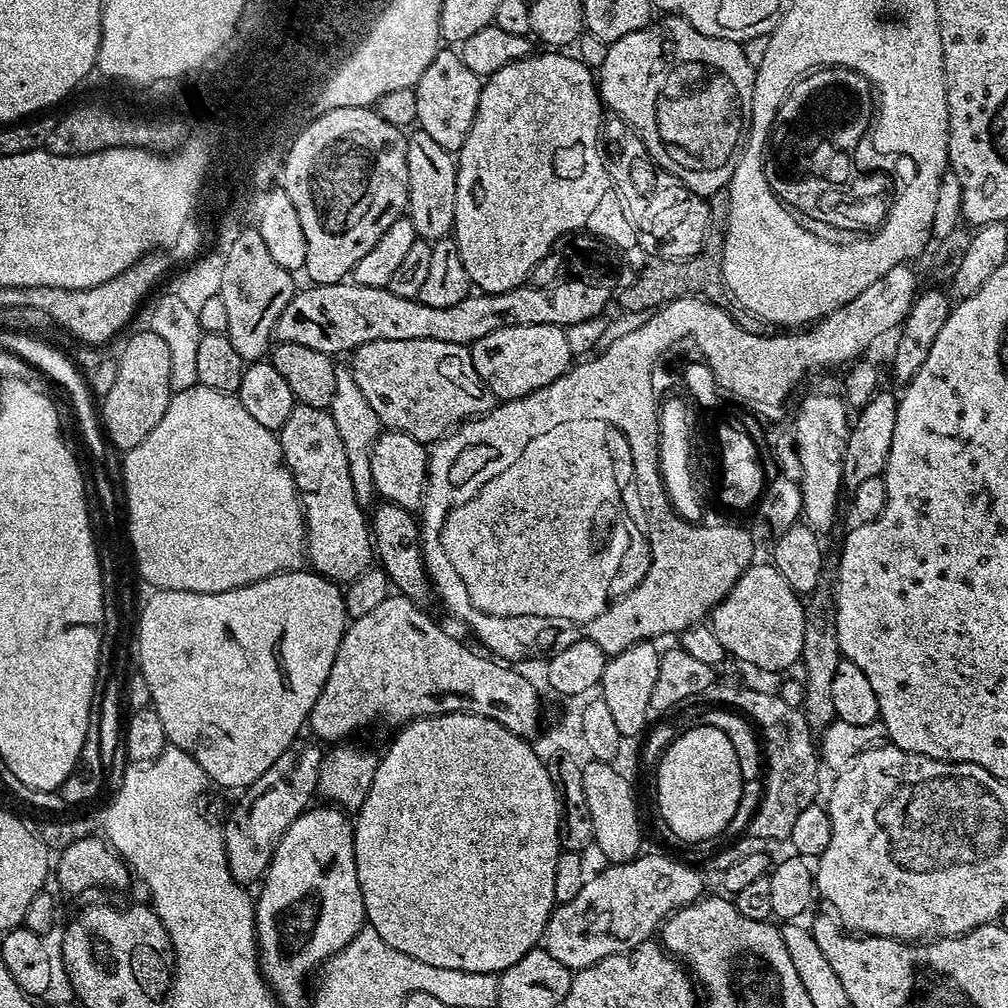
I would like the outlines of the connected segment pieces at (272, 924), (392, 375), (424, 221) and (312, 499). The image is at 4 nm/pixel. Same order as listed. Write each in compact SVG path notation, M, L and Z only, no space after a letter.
M308 810L299 815L279 840L263 882L260 897L257 895L254 900L260 966L281 1005L300 1004L308 975L315 973L328 957L340 952L366 923L366 897L356 869L353 821L340 812L333 816L315 816Z
M430 337L382 338L364 342L355 352L361 378L390 407L416 420L460 422L483 413L493 403L493 393L480 379L463 344Z
M416 130L413 136L407 137L408 153L406 154L406 166L408 167L408 205L412 225L416 227L417 237L429 242L443 239L456 223L456 169L450 166L449 153L430 134L422 130Z
M297 403L293 407L290 418L283 428L279 429L278 436L284 450L284 463L296 482L297 489L302 490L302 507L304 523L306 525L306 556L317 560L329 577L349 576L355 578L369 567L372 556L372 540L374 532L370 527L369 517L364 516L360 509L360 500L356 497L356 484L352 481L352 464L348 461L348 452L344 449L345 439L340 435L340 425L337 417L328 413L329 409L315 404Z

